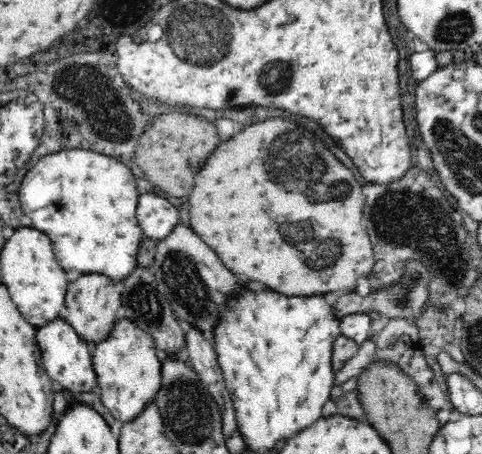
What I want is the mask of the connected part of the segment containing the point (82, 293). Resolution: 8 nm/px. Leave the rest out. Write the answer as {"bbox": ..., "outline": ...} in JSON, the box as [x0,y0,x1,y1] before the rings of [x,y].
{"bbox":[60,275,121,346],"outline":[[[79,275],[76,281],[69,282],[65,295],[65,305],[61,311],[60,318],[81,336],[82,341],[93,346],[113,333],[117,321],[117,311],[121,307],[121,290],[111,279],[104,275]]]}

